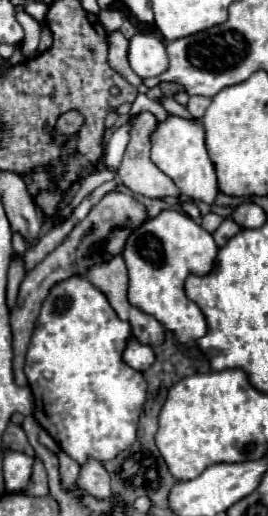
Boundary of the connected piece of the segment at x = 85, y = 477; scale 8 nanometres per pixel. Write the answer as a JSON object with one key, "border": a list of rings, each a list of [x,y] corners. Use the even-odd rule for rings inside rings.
{"border":[[[94,459],[86,461],[80,467],[78,485],[98,499],[110,497],[110,475],[106,473],[106,467],[102,461],[94,461]]]}

